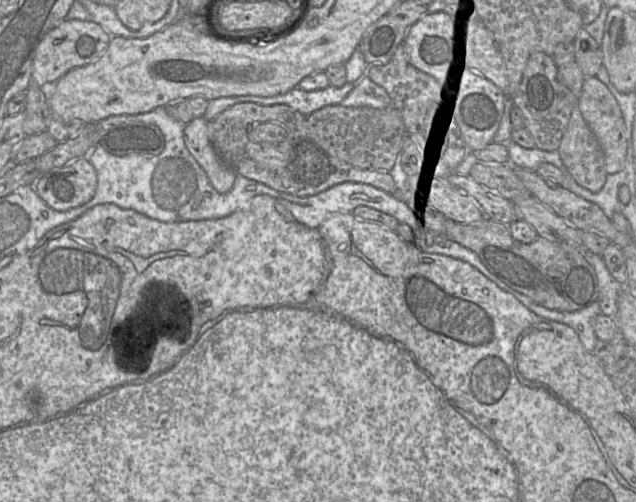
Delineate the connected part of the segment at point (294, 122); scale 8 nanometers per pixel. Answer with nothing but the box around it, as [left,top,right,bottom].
[208,102,395,197]

